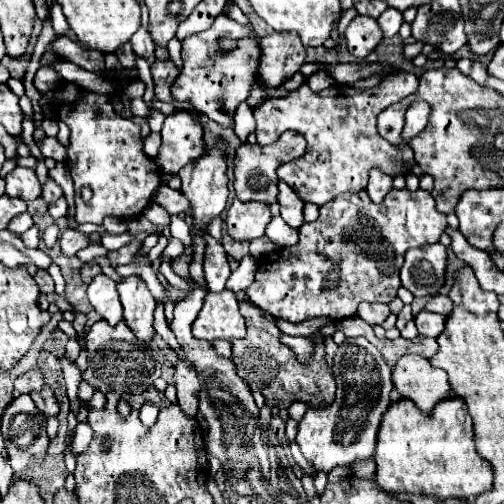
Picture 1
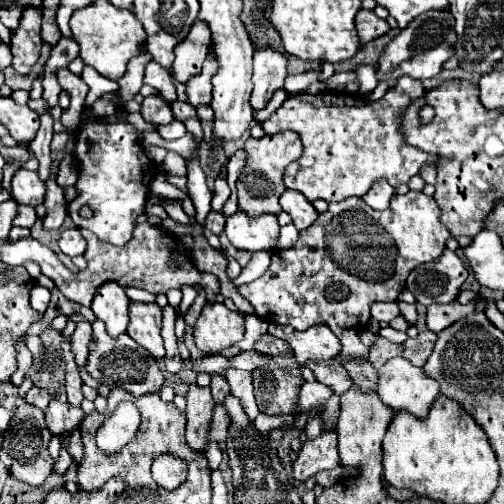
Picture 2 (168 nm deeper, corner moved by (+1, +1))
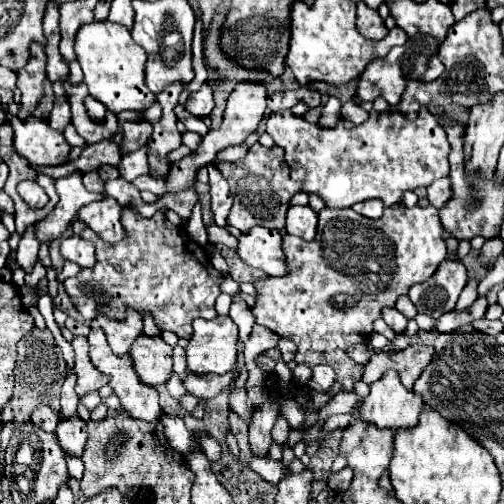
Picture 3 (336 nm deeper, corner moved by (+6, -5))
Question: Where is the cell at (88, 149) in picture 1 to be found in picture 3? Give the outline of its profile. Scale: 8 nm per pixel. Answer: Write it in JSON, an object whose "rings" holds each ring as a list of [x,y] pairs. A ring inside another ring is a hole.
{"rings":[[[106,198],[102,202],[92,202],[80,208],[78,218],[84,220],[102,240],[116,244],[124,238],[120,214],[122,214],[122,206],[116,200]]]}

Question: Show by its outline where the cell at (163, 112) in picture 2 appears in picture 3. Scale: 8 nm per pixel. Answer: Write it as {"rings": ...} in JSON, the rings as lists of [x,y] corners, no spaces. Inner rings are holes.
{"rings":[[[126,122],[122,126],[122,144],[120,144],[120,154],[128,154],[128,152],[134,152],[138,148],[142,148],[150,134],[152,134],[152,124],[150,122]]]}

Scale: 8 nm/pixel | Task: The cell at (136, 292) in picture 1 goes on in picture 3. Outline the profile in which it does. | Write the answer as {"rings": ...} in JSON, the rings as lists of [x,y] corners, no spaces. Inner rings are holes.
{"rings":[[[146,334],[140,336],[132,346],[130,358],[138,378],[146,386],[156,388],[166,384],[172,376],[172,346],[168,346],[162,338],[148,338]]]}

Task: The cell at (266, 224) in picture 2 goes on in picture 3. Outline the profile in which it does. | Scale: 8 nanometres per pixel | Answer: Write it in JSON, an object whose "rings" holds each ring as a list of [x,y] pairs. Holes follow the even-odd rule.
{"rings":[[[254,226],[238,238],[238,256],[252,268],[260,268],[268,276],[284,276],[288,272],[282,236],[276,230]]]}

